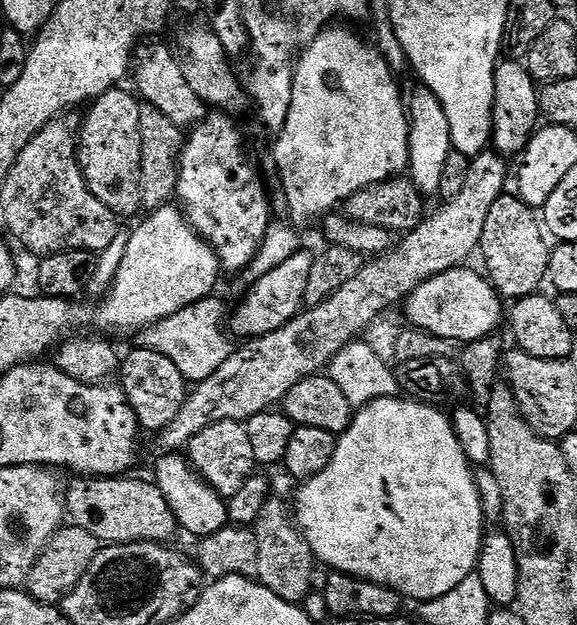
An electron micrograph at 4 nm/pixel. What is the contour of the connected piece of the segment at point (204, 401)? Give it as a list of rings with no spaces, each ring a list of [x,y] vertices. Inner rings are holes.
[[[486,152],[471,159],[467,168],[467,181],[463,183],[463,189],[459,196],[448,199],[442,210],[437,210],[433,215],[418,222],[417,227],[408,231],[405,238],[397,247],[386,249],[376,255],[372,260],[362,265],[361,271],[355,276],[355,280],[347,280],[343,288],[339,288],[330,298],[325,298],[319,305],[305,308],[285,326],[270,334],[246,341],[246,346],[238,345],[227,364],[221,365],[219,372],[207,376],[207,380],[196,383],[186,393],[183,408],[179,408],[179,416],[165,430],[160,431],[162,451],[181,452],[188,447],[189,442],[199,432],[203,432],[211,424],[219,421],[237,421],[246,423],[251,416],[259,412],[276,407],[284,403],[287,392],[299,384],[299,380],[320,375],[329,366],[332,359],[346,345],[362,337],[364,330],[380,316],[384,310],[389,310],[393,305],[404,303],[419,284],[431,280],[448,270],[456,270],[469,257],[478,253],[483,236],[483,228],[487,221],[487,214],[491,204],[495,203],[500,196],[506,193],[505,181],[510,181],[511,170],[505,167],[506,159],[496,152]]]

